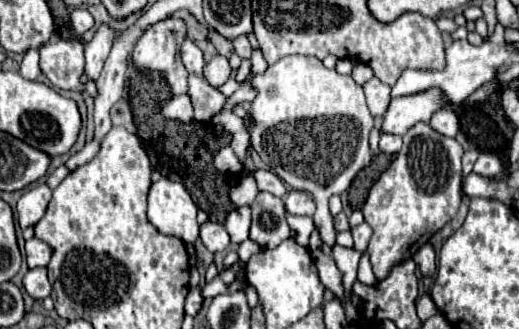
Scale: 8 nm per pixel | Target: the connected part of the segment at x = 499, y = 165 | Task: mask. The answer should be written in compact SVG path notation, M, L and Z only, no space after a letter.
M481 152L475 166L473 166L473 172L487 176L487 178L493 178L503 172L503 160L497 154L483 154Z

